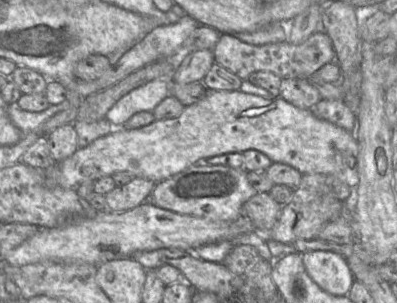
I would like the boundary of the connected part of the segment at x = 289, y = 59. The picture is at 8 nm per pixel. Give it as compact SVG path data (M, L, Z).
M322 29L317 30L309 38L300 44L289 41L253 45L241 41L230 33L223 33L214 45L214 61L242 80L258 71L272 72L281 79L284 78L309 78L312 77L326 63L335 61L335 50L329 35Z

